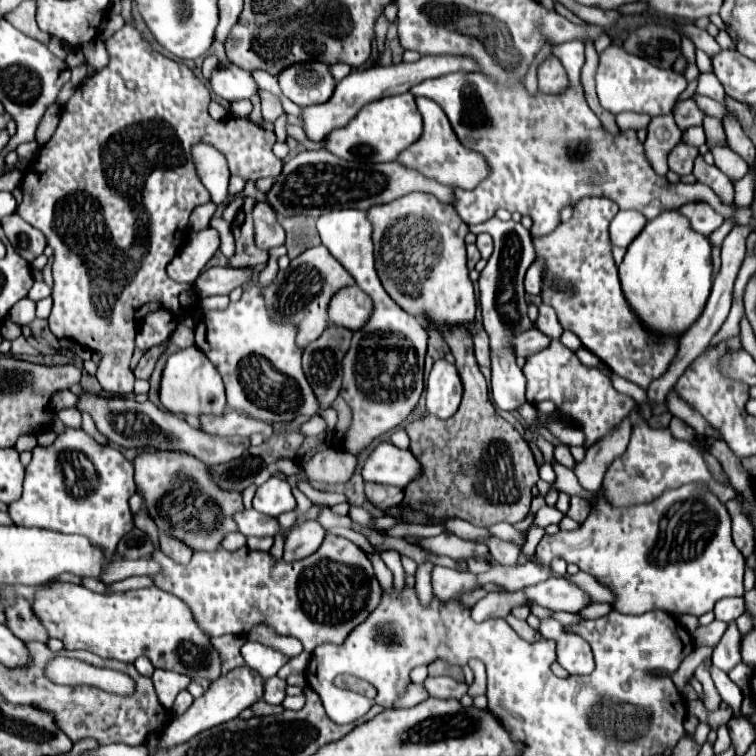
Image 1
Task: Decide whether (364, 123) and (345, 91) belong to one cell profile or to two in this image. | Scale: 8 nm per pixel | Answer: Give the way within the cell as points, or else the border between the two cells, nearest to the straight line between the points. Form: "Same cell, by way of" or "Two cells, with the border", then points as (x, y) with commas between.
Two cells, with the border (303, 129), (310, 141), (320, 142), (329, 136), (334, 129), (342, 128), (349, 124), (364, 105), (382, 100), (384, 97), (410, 92)

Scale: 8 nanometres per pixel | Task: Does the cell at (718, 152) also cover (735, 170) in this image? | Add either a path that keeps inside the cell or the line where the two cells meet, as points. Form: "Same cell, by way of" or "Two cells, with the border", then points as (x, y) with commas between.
Same cell, by way of (727, 161)

